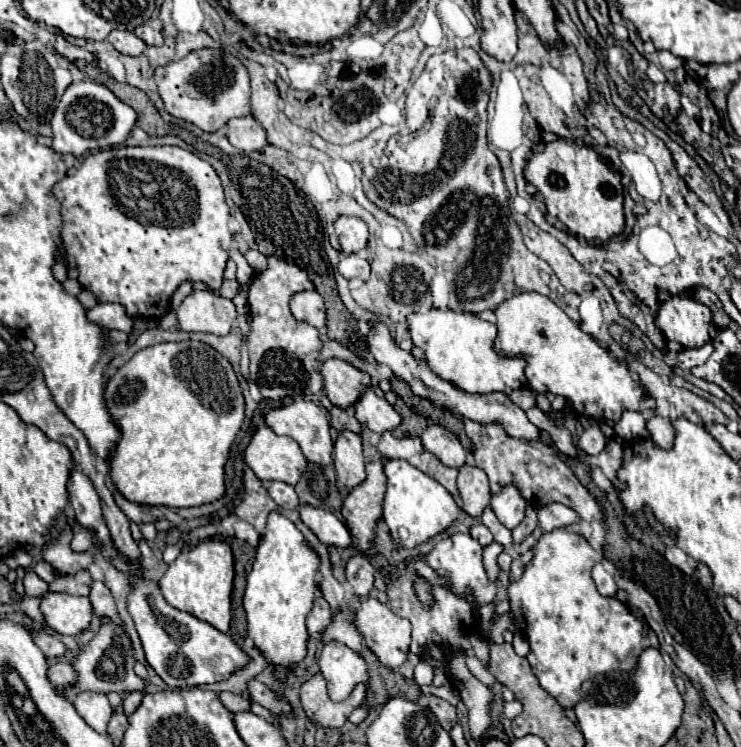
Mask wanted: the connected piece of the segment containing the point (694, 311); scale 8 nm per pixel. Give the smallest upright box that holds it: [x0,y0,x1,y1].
[655,295,711,349]

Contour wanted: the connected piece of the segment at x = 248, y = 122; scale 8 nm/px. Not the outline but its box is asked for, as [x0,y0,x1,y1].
[227,115,267,153]

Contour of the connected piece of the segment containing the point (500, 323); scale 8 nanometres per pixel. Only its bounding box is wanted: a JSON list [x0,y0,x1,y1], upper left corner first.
[495,293,645,421]

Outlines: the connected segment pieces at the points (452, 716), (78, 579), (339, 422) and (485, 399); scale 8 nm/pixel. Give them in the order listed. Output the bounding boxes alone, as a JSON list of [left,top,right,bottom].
[[425,695,457,731],[49,571,91,597],[329,407,361,435],[367,323,539,441]]

